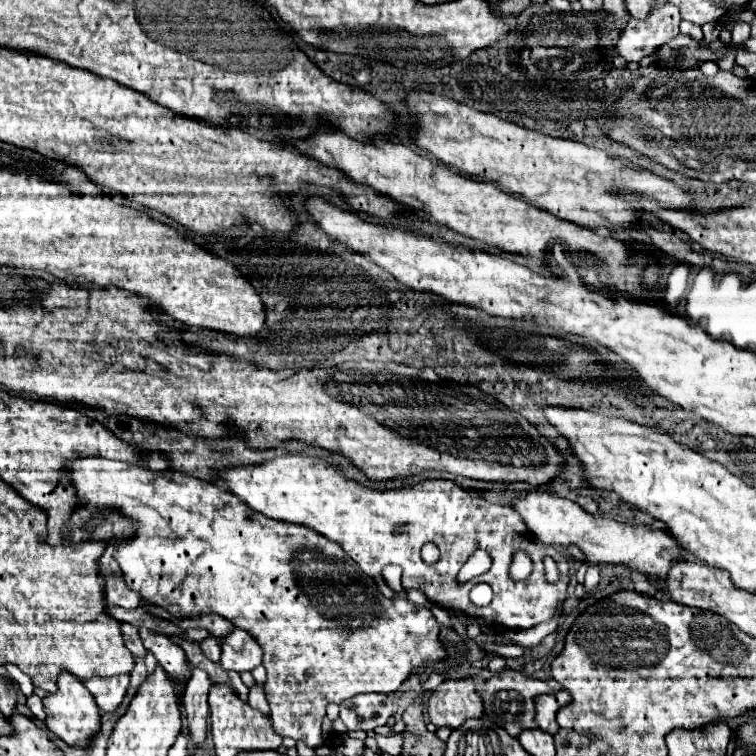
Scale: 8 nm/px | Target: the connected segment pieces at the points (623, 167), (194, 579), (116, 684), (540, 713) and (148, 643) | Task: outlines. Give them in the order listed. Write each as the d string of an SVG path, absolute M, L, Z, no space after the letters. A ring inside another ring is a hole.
M427 91L409 93L405 105L411 109L411 113L419 121L415 143L421 149L431 151L441 163L445 163L449 167L457 167L461 173L467 173L467 175L483 179L483 181L499 183L499 187L505 191L511 191L511 195L527 197L527 201L531 201L531 205L541 207L541 209L553 213L555 217L561 217L575 225L609 227L613 231L617 231L621 227L637 225L641 221L641 217L637 215L637 211L641 211L641 207L637 203L639 197L655 199L663 209L695 209L691 195L687 191L683 191L681 187L677 187L675 183L671 183L651 171L645 171L641 167L635 167L631 161L625 163L617 157L607 155L601 149L587 147L585 143L547 137L543 133L529 131L529 129L523 129L509 121L503 121L497 115L479 113L479 111L471 109L469 105L457 103L445 95L435 95L435 93L427 93Z
M117 465L117 467L119 469L115 469L115 471L77 471L77 469L69 471L79 497L85 501L85 507L79 507L73 513L73 517L67 525L69 527L83 527L89 521L89 515L103 509L103 505L115 505L117 509L121 509L121 513L125 517L129 517L131 521L137 523L137 535L133 535L133 539L125 541L115 553L115 559L117 559L117 563L121 565L121 569L125 573L125 583L133 591L139 591L143 599L167 609L175 619L193 619L193 617L213 613L213 615L219 615L219 617L231 621L239 629L251 633L253 639L263 649L263 665L265 665L265 671L267 671L267 683L265 683L267 703L271 707L273 729L281 737L291 737L295 741L303 741L309 747L319 747L323 743L322 720L325 717L325 707L329 703L339 705L341 701L345 701L349 697L355 697L359 693L385 693L385 695L395 693L399 689L399 685L409 677L409 673L415 667L425 665L427 661L437 663L437 661L447 659L447 651L445 651L445 647L439 639L439 623L435 621L429 607L417 607L407 597L385 599L379 593L377 585L367 575L357 573L359 571L357 563L351 561L337 543L325 539L323 535L315 533L313 529L303 527L303 525L291 525L291 523L285 523L285 521L273 521L273 519L265 517L263 513L257 513L255 509L249 509L249 505L245 505L241 499L233 497L233 493L223 491L219 485L199 481L199 479L195 479L187 473L179 473L179 471L153 473L153 471L145 469L143 465ZM301 549L313 549L313 555L317 555L319 563L301 563L301 557L299 557Z
M117 675L117 677L93 677L89 681L85 681L85 687L91 691L91 695L95 697L99 709L103 713L115 713L127 693L127 685L129 685L129 675Z
M561 690L555 695L539 695L535 699L535 707L537 707L535 721L539 723L539 727L545 733L551 733L551 735L555 735L559 731L559 725L555 721L555 713L571 702L571 695L567 690Z
M139 627L139 633L145 649L149 649L155 655L159 667L165 667L165 673L169 673L169 677L173 677L175 681L189 679L193 667L187 663L185 653L179 645L175 645L169 637L159 635L147 627Z

